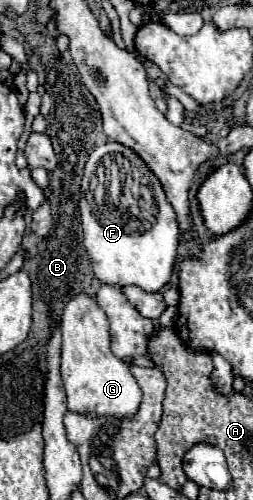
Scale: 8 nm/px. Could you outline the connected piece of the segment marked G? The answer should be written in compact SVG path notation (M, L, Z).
M89 294L71 298L61 316L63 348L61 348L61 378L67 392L67 406L73 412L89 416L117 416L127 418L137 412L141 390L129 372L129 364L115 358L111 352L109 320L105 310Z

